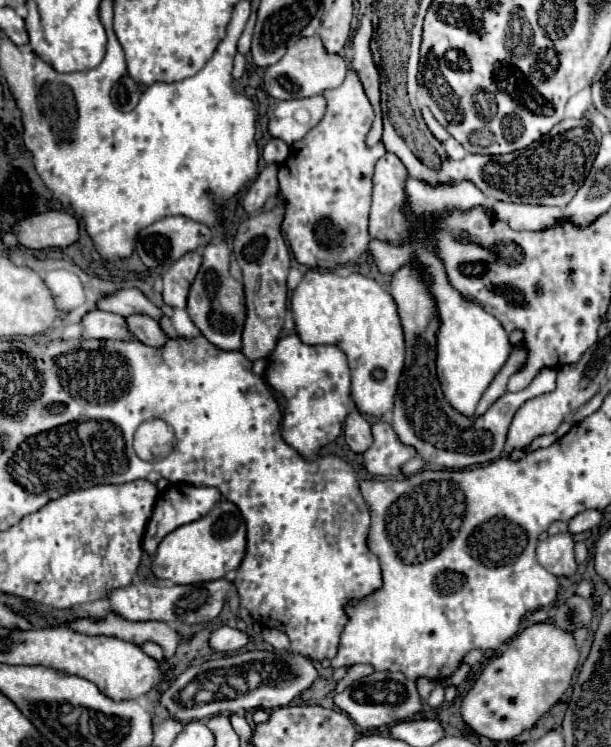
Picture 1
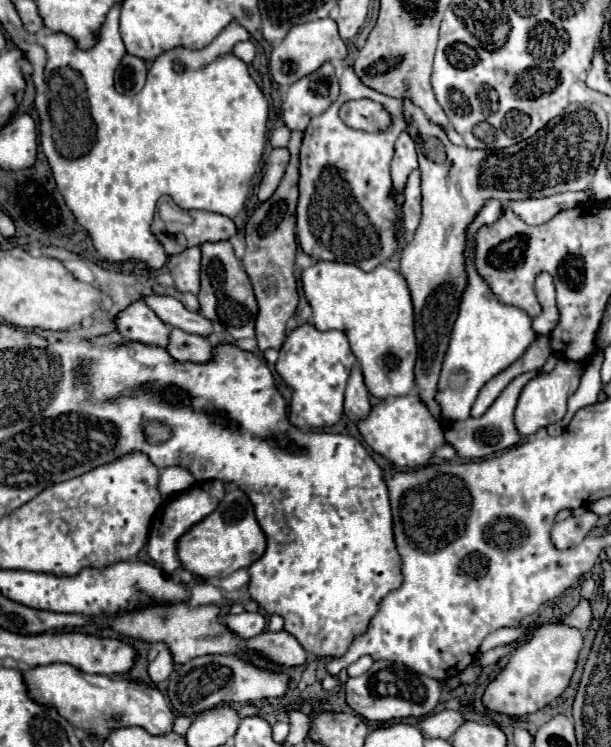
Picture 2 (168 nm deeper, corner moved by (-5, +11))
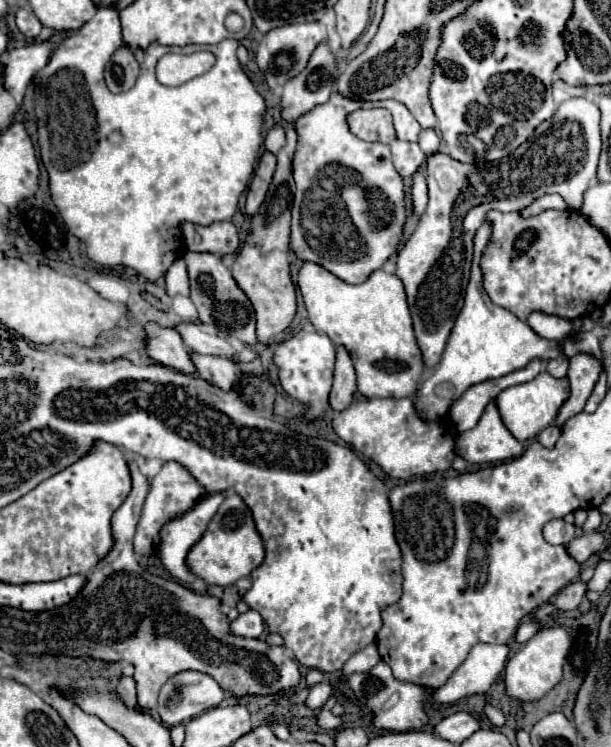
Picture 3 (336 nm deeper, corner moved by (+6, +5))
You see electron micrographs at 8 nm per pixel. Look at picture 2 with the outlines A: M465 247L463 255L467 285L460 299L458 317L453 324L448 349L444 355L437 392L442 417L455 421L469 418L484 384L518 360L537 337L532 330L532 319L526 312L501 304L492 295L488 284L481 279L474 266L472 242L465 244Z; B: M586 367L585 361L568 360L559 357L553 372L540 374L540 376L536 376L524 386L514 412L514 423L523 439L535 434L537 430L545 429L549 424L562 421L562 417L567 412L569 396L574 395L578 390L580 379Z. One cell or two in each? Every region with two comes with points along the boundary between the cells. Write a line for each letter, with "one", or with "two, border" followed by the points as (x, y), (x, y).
A: one
B: one

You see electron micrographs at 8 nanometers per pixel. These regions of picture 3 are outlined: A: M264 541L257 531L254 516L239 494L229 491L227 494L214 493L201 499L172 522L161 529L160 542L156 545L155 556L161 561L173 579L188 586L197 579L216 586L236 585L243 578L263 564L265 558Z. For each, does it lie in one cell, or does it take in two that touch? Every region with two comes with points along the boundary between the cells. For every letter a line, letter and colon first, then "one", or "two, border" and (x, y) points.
A: two, border (226, 494), (208, 522), (206, 530), (186, 557), (187, 566), (198, 578)

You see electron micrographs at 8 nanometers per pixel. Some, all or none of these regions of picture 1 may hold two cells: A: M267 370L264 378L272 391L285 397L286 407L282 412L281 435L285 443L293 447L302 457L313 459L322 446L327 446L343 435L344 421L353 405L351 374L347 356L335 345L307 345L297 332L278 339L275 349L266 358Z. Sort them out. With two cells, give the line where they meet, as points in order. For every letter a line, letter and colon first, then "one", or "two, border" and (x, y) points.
A: one

